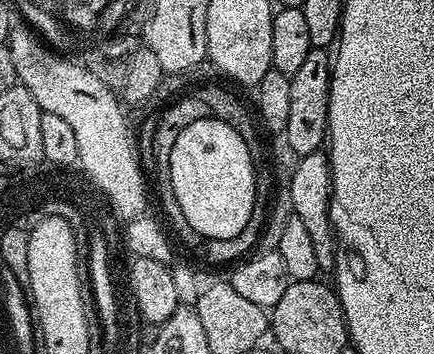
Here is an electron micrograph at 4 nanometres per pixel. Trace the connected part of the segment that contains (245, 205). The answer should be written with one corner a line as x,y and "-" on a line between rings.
212,117
193,121
173,141
167,164
171,188
185,221
195,223
196,229
207,231
207,235
235,235
243,227
243,219
247,219
247,211
252,211
255,203
257,174
249,145
236,129

